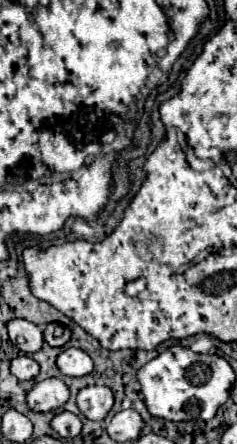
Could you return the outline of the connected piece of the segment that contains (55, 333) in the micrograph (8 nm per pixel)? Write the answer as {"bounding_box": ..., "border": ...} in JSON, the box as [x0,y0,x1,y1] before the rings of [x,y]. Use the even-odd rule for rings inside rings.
{"bounding_box":[44,324,72,346],"border":[[[48,324],[46,332],[44,332],[44,340],[50,346],[64,346],[70,340],[70,336],[72,336],[70,328],[62,326],[62,324]]]}

